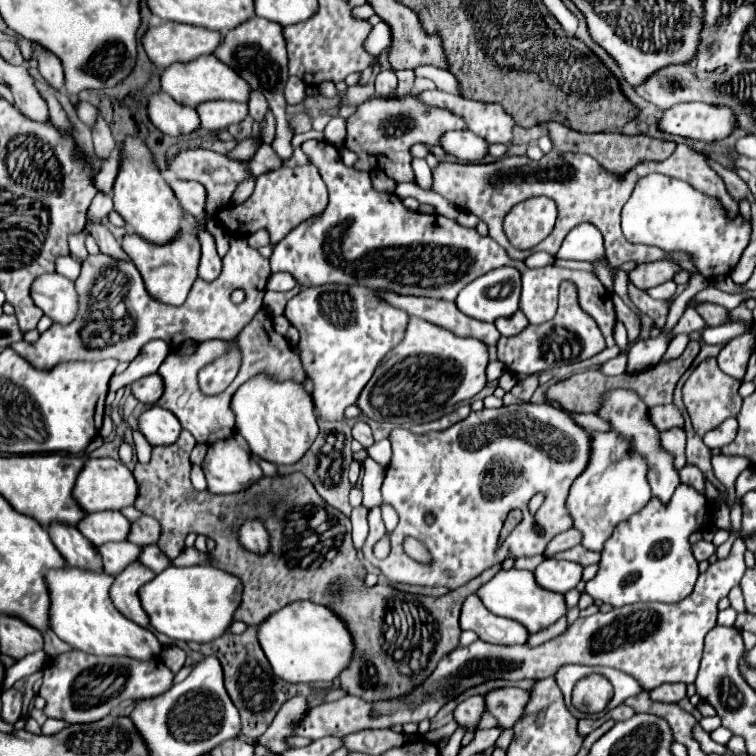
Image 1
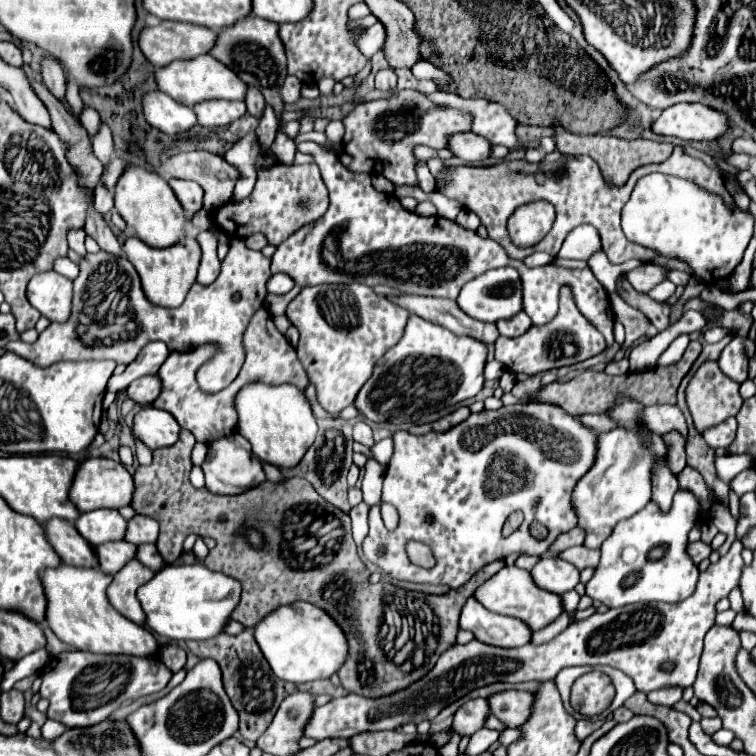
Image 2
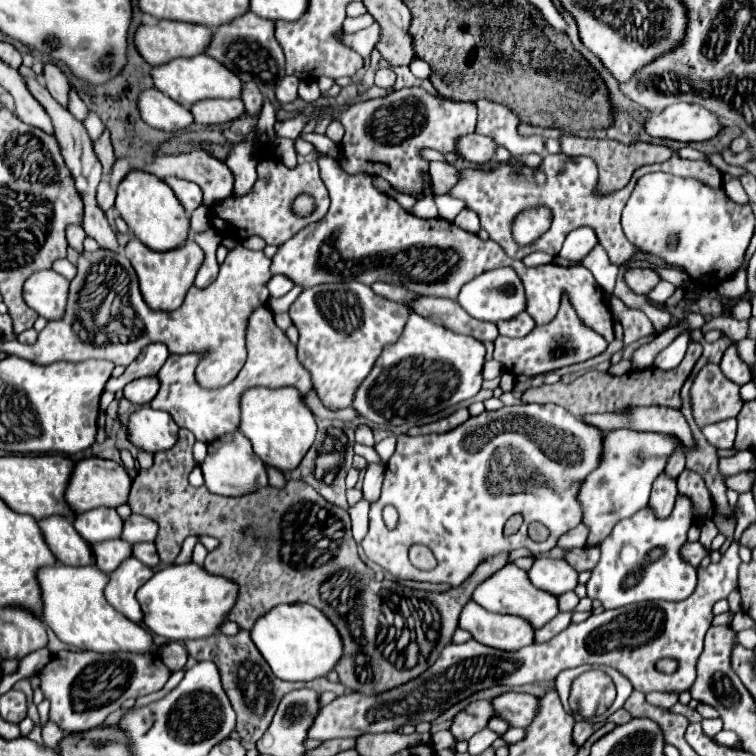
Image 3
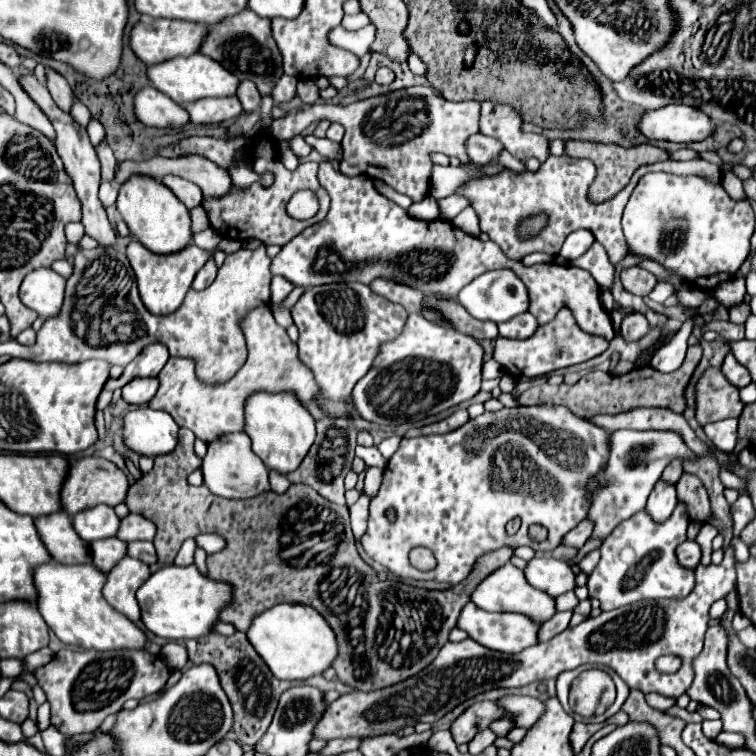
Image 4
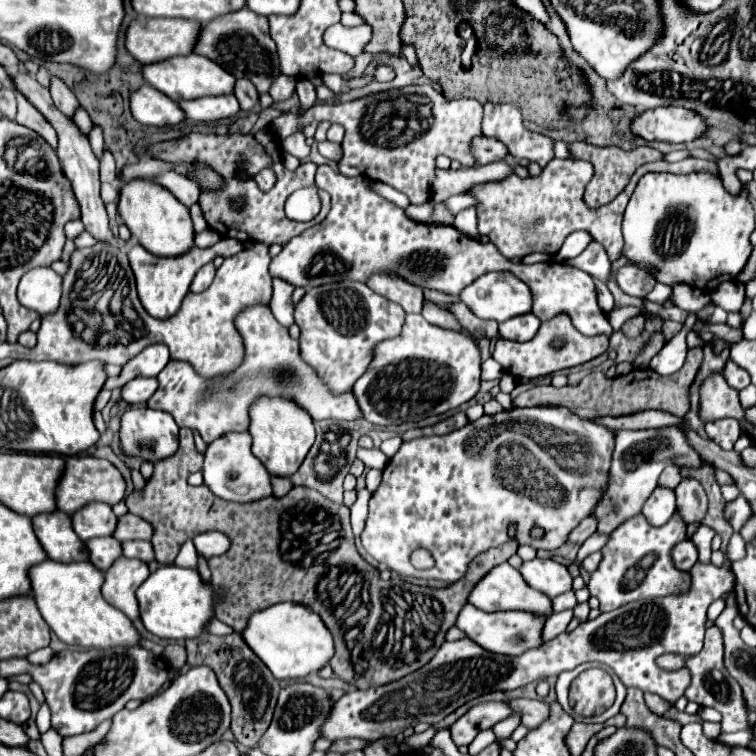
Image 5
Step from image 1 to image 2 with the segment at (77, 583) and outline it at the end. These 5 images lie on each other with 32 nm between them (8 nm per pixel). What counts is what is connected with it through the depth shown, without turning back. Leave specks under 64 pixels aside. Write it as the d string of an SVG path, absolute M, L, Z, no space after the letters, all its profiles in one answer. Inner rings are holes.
M60 564L56 568L44 570L40 580L46 596L46 624L62 642L76 650L96 654L152 656L158 652L158 644L152 632L130 622L108 602L106 588L112 582L112 576L100 572L98 568L76 568Z

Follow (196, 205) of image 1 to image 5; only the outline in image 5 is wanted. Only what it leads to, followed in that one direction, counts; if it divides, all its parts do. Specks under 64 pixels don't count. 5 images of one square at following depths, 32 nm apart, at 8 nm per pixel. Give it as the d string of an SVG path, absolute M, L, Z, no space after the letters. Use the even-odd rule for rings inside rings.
M160 172L160 174L152 176L150 182L160 184L162 188L168 188L184 206L192 206L192 204L198 202L200 186L196 182L192 182L192 180L176 174L176 172Z

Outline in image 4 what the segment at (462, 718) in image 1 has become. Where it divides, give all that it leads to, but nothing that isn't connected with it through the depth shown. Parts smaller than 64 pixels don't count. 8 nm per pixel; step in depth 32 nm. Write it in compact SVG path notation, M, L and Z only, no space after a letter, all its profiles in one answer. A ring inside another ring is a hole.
M476 702L462 716L458 716L450 728L456 744L468 744L480 730L492 722L504 718L508 712L496 702Z

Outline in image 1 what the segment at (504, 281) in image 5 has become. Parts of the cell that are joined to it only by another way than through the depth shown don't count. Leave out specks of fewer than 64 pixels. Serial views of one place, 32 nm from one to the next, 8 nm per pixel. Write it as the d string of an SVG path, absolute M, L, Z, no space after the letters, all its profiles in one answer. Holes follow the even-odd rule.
M496 268L466 284L456 306L470 318L482 322L494 322L496 318L508 318L518 310L520 302L520 272L516 268Z

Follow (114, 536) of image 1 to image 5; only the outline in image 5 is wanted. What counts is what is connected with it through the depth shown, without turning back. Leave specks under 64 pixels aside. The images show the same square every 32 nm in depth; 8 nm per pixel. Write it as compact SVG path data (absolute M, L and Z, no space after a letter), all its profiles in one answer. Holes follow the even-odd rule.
M102 502L82 506L70 516L70 520L78 538L84 542L96 536L112 536L112 528L116 526L116 516L112 508Z

